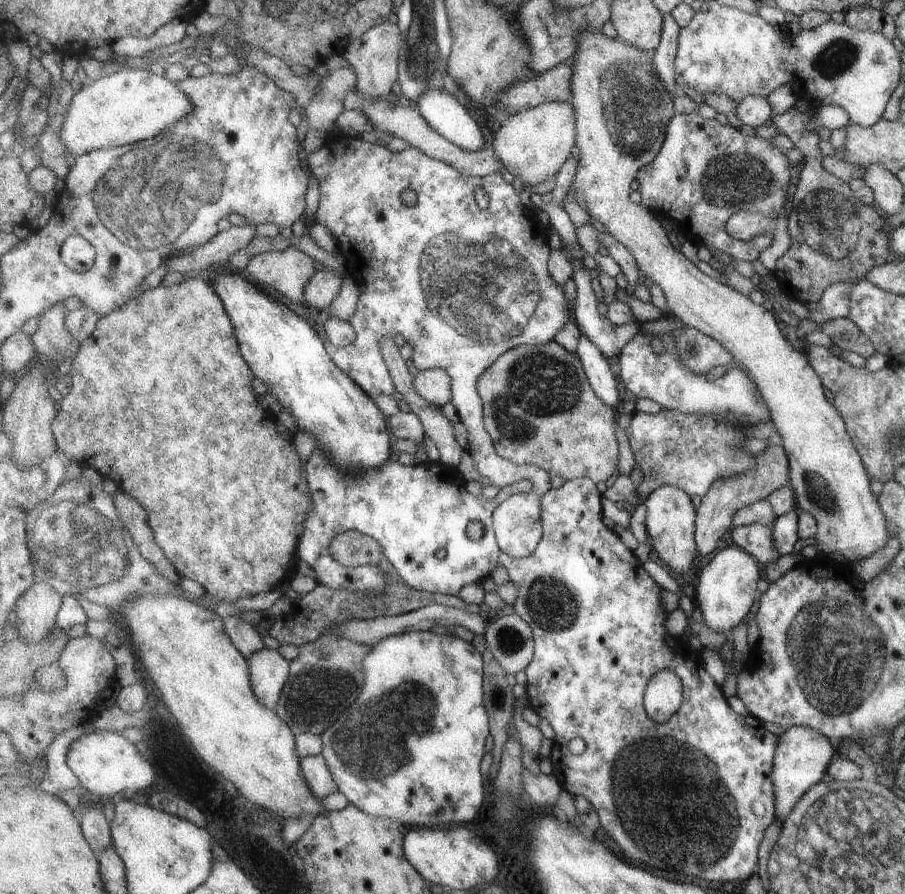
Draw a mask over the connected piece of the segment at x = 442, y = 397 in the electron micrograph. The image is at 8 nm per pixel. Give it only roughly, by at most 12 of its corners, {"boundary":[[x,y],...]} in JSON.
{"boundary":[[441,367],[415,376],[416,391],[439,408],[452,402],[452,378]]}

